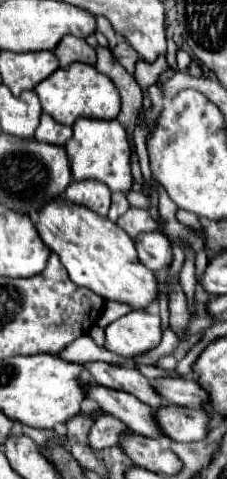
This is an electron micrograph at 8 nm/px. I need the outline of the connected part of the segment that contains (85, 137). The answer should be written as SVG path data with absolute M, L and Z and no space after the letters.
M78 118L72 126L74 136L66 144L66 152L70 158L72 178L80 180L100 180L104 182L110 192L128 192L134 184L130 172L130 146L126 140L126 132L116 120L92 120L92 118Z

